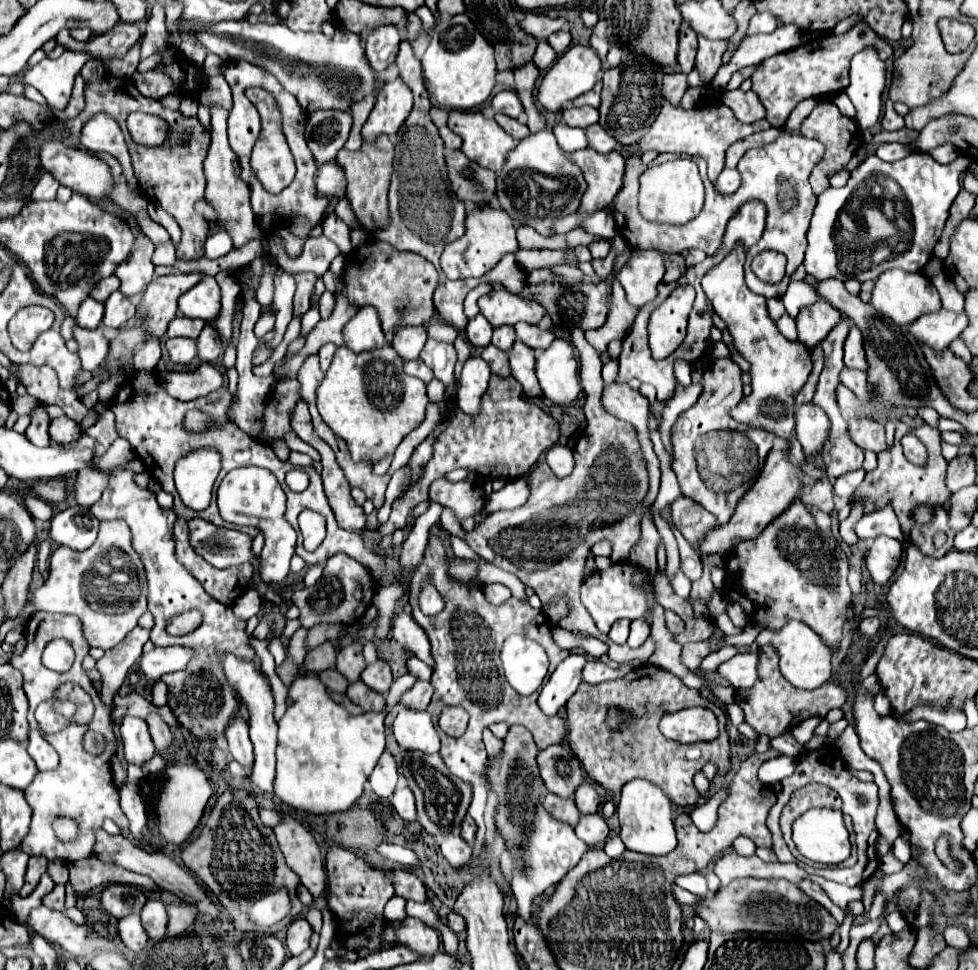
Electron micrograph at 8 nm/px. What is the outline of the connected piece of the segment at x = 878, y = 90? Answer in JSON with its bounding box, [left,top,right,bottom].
[844,46,886,130]

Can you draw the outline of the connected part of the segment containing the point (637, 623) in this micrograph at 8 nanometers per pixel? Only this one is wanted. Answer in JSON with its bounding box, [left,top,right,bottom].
[628,618,650,648]

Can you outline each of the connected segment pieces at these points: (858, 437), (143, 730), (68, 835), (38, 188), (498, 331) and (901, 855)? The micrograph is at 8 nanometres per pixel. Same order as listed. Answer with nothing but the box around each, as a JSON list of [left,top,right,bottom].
[[848,418,886,452],[120,716,156,768],[54,816,78,842],[30,172,60,200],[492,326,516,350],[892,838,912,862]]

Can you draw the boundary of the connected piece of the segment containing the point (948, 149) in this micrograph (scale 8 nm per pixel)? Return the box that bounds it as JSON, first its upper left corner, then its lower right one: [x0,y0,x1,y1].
[930,144,958,164]

